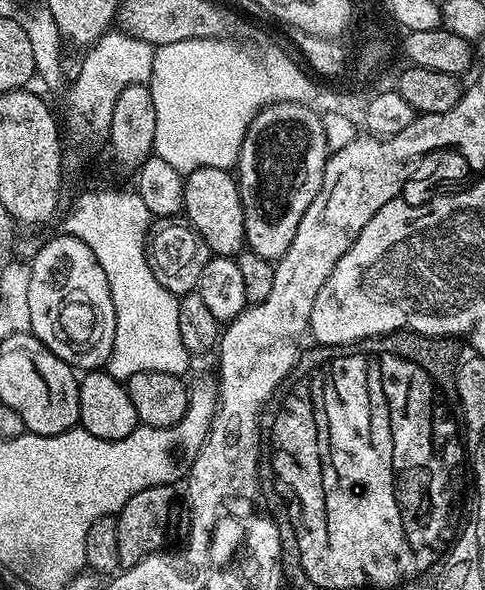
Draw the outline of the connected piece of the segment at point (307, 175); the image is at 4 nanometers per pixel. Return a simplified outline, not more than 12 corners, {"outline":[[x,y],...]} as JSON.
{"outline":[[271,102],[236,167],[246,246],[277,263],[332,153],[323,115]]}

